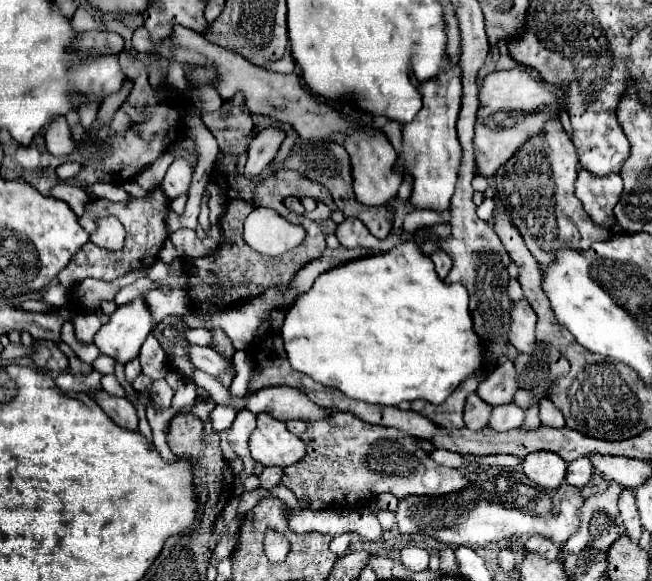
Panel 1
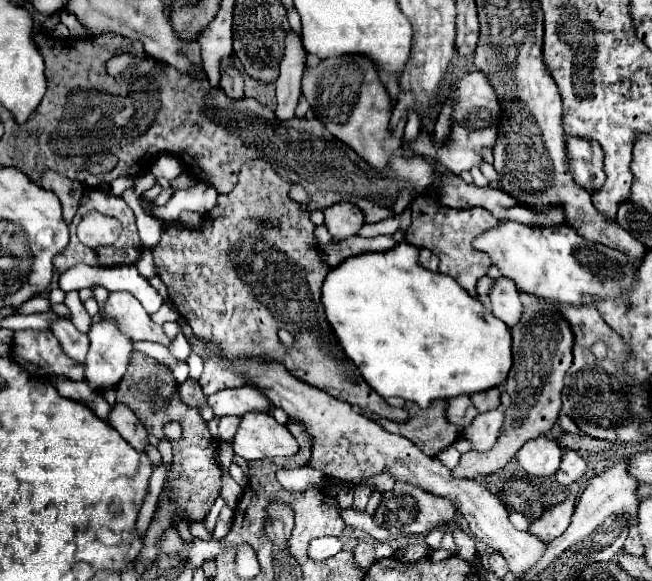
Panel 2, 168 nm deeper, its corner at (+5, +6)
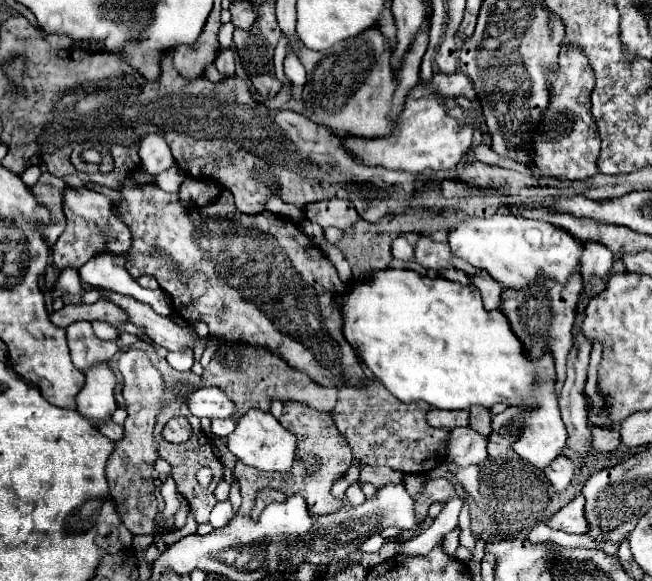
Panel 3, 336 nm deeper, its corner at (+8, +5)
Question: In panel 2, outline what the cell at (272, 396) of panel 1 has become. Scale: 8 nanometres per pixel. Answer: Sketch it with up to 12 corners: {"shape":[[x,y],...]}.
{"shape":[[253,385],[217,391],[209,405],[217,417],[247,411],[273,413],[271,401]]}

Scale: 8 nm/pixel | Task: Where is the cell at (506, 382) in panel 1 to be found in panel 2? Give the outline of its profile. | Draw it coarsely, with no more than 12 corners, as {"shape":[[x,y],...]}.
{"shape":[[499,387],[473,393],[479,413],[501,405]]}

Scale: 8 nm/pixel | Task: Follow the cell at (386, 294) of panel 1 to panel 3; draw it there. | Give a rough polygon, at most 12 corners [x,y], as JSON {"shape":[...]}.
{"shape":[[390,268],[344,334],[406,404],[522,410],[512,448],[566,446],[554,358],[522,354],[472,284]]}

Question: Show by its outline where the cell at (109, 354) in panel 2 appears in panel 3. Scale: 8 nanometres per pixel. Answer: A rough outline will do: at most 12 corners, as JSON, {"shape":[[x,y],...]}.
{"shape":[[108,364],[86,372],[76,410],[94,426],[112,416],[116,376]]}

